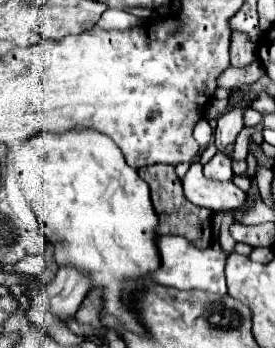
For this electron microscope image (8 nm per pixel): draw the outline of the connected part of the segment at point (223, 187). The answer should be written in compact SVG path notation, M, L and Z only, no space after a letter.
M193 162L183 178L183 192L195 206L219 212L219 210L241 210L247 204L247 196L233 182L209 180L201 172L201 164Z

